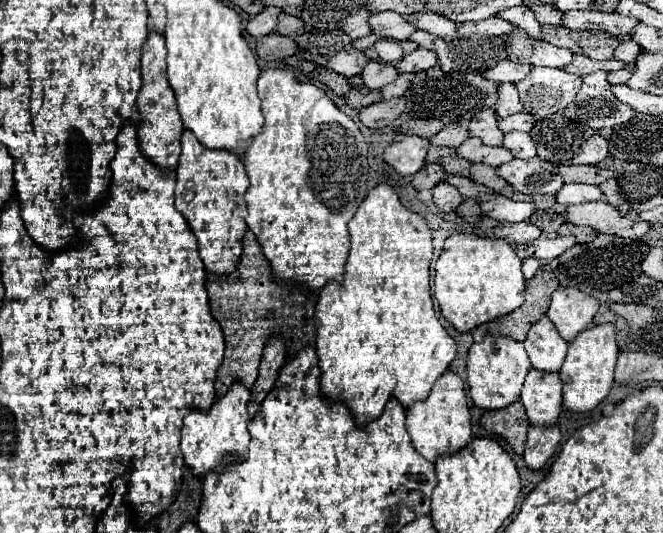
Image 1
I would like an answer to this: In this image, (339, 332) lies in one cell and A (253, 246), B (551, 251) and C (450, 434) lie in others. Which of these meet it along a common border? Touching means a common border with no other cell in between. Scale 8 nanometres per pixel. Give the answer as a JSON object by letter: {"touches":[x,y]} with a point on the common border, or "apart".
{"A":{"touches":[314,323]},"B":"apart","C":{"touches":[429,391]}}

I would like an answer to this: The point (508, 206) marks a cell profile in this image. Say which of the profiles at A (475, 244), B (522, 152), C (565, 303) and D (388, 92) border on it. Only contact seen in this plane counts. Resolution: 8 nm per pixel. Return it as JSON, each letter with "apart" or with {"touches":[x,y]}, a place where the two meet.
{"A":"apart","B":"apart","C":"apart","D":"apart"}

